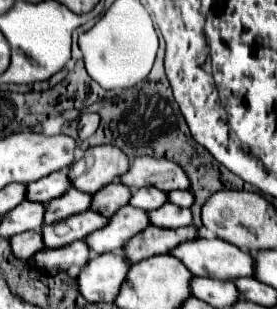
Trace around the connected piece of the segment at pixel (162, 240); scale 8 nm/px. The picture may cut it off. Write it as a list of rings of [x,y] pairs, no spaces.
[[[149,225],[145,231],[135,235],[127,245],[125,245],[125,255],[129,261],[137,263],[153,255],[161,253],[171,253],[177,245],[197,239],[199,229],[189,225],[189,227],[179,227],[179,229],[161,229],[155,225]]]

